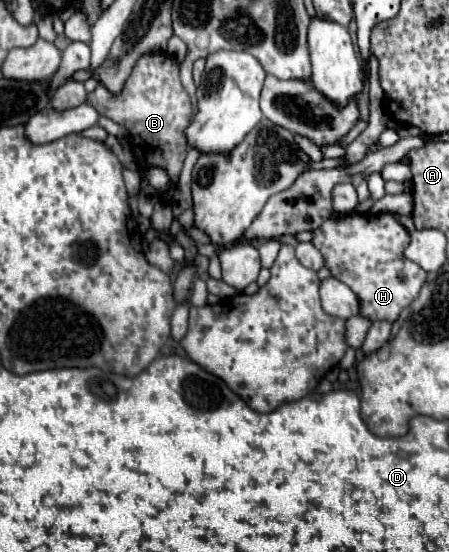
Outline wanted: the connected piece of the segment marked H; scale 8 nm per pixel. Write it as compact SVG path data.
M364 212L346 218L328 218L312 234L312 244L322 252L324 266L330 270L332 278L352 288L360 300L360 316L370 322L394 322L418 296L422 282L426 282L426 272L402 254L408 244L408 232L392 212Z

